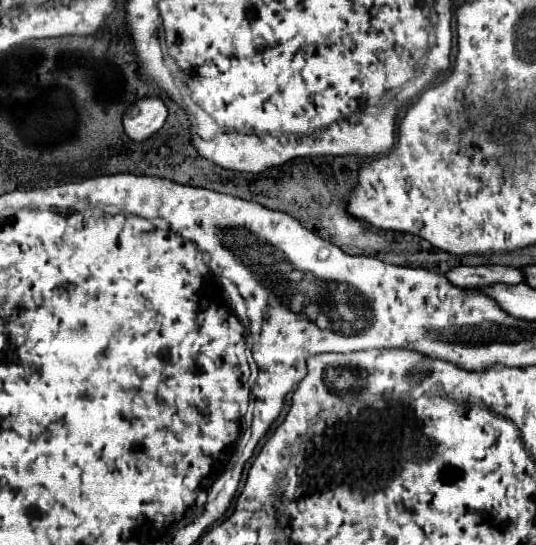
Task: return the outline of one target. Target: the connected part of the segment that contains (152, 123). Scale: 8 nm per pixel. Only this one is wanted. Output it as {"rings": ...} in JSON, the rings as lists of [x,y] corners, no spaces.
{"rings":[[[147,96],[135,102],[123,116],[125,134],[133,142],[143,142],[151,138],[165,122],[167,108],[157,96]]]}

